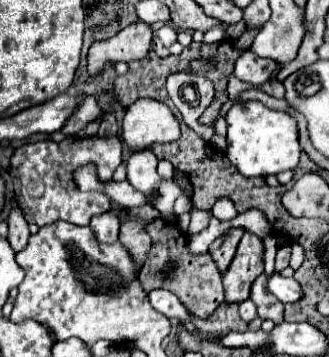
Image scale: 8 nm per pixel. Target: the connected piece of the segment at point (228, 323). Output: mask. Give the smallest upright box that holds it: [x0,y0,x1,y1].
[190,302,248,340]

